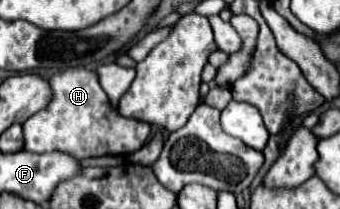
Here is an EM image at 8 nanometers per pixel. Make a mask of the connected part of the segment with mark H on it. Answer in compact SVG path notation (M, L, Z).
M70 67L48 77L52 89L50 103L24 121L24 149L30 153L62 151L76 159L100 157L100 155L124 155L138 151L150 137L150 125L124 119L110 107L104 89L98 83L98 75L86 67Z

